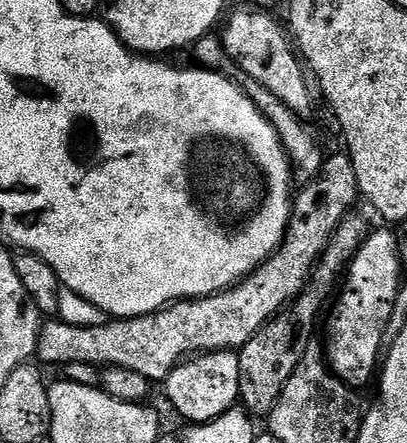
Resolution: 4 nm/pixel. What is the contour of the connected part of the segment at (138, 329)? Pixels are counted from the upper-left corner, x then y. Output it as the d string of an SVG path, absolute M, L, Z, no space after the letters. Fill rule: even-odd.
M345 151L335 154L334 157L326 156L321 170L304 188L302 193L300 190L296 194L293 219L280 249L256 273L252 273L232 289L227 289L215 297L178 301L159 310L158 313L148 313L142 317L109 319L100 325L72 325L60 319L46 320L39 331L36 360L42 366L64 367L71 363L91 363L102 367L123 367L127 371L135 371L143 375L151 383L164 383L182 361L190 360L202 353L239 351L244 345L251 343L251 339L255 339L255 335L269 321L272 321L286 307L292 306L293 302L300 297L301 292L309 284L318 261L325 254L329 240L333 238L342 221L350 216L352 209L349 208L359 201L361 192L359 179L355 177L355 167L348 152Z

